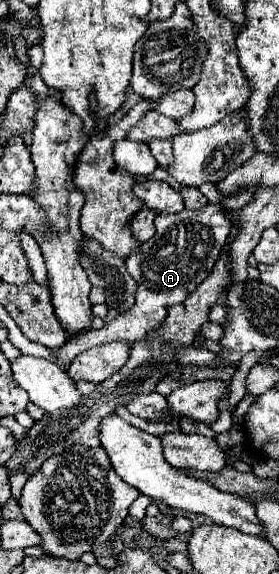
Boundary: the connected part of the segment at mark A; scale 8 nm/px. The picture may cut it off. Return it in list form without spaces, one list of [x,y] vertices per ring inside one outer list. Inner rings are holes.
[[[206,204],[198,210],[184,208],[178,214],[158,214],[154,226],[156,234],[126,258],[126,268],[138,286],[134,306],[120,312],[114,320],[108,320],[100,330],[88,328],[70,336],[60,348],[52,350],[52,354],[60,362],[70,364],[80,352],[92,346],[110,342],[136,344],[144,340],[148,332],[160,328],[166,318],[168,306],[186,300],[186,296],[212,272],[212,266],[218,260],[220,250],[224,248],[226,238],[232,230],[232,222],[226,218],[226,212],[220,204]]]

